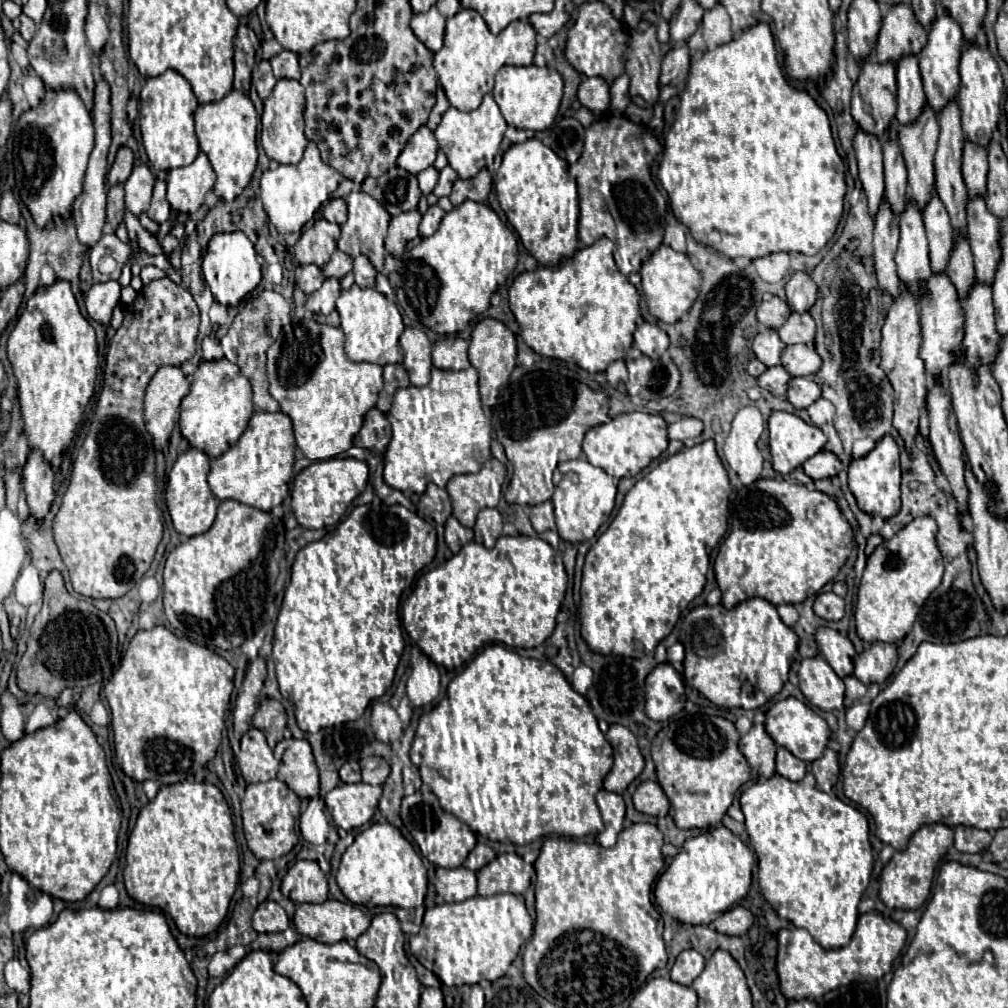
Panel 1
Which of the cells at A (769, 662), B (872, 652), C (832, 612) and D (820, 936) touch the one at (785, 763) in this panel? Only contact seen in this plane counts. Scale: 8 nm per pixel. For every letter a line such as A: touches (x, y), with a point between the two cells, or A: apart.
A: apart
B: apart
C: apart
D: touches (791, 779)

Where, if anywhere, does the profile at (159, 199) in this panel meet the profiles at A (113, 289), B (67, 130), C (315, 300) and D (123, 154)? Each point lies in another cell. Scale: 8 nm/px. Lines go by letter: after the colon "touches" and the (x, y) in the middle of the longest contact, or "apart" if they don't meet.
A: apart
B: apart
C: apart
D: apart

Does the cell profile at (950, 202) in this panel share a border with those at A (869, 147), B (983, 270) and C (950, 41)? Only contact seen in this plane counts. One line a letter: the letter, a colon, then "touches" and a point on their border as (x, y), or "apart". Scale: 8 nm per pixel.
A: apart
B: touches (965, 215)
C: touches (947, 103)

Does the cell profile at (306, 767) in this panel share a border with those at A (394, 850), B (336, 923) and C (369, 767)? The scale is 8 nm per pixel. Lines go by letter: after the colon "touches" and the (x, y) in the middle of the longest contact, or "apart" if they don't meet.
A: apart
B: apart
C: apart

